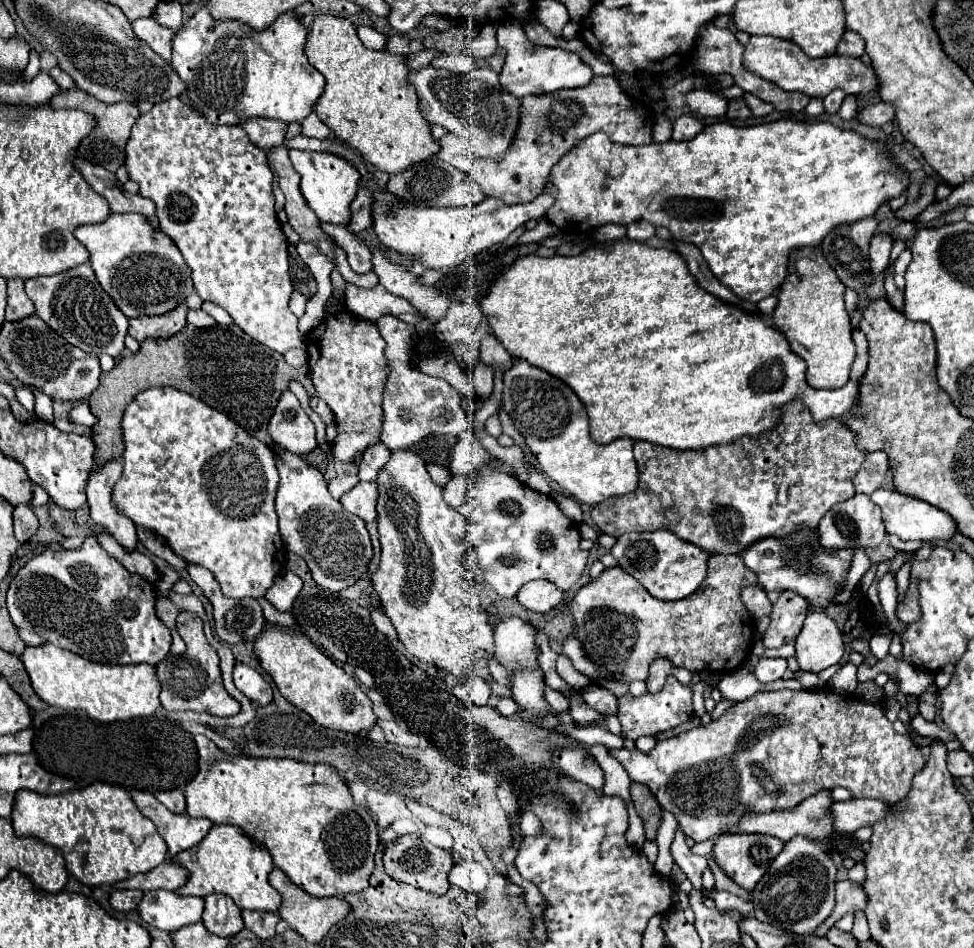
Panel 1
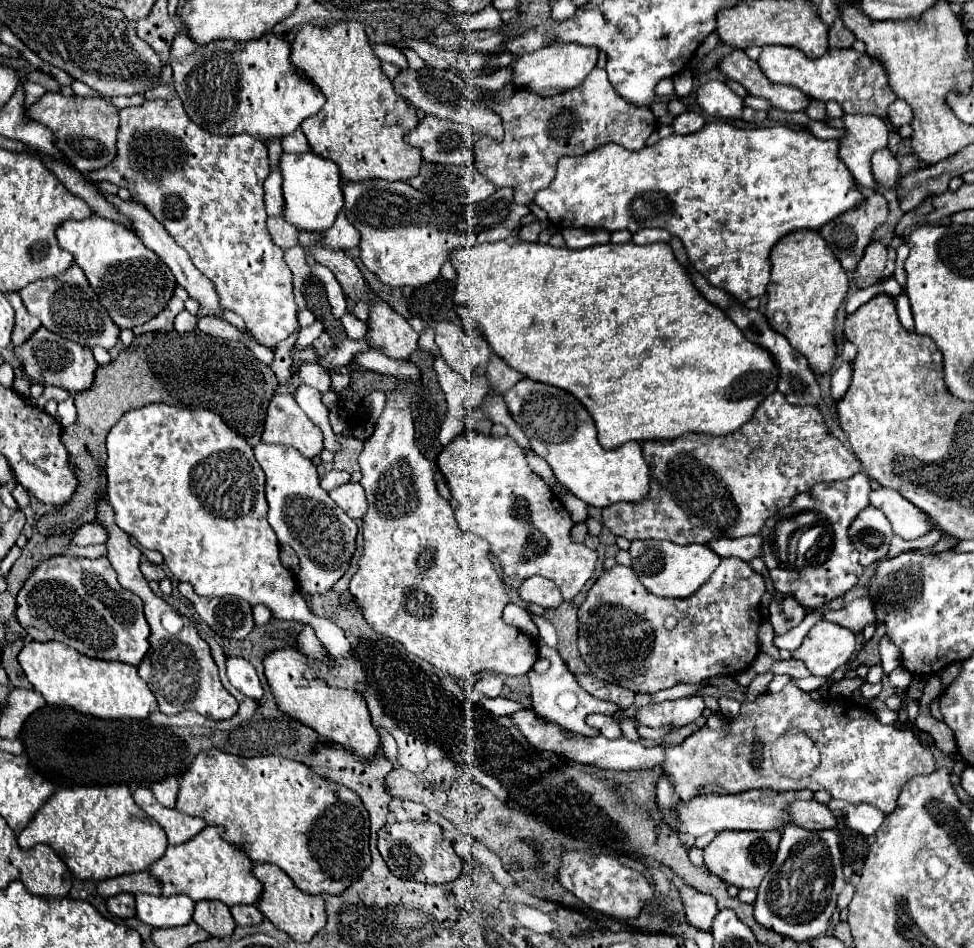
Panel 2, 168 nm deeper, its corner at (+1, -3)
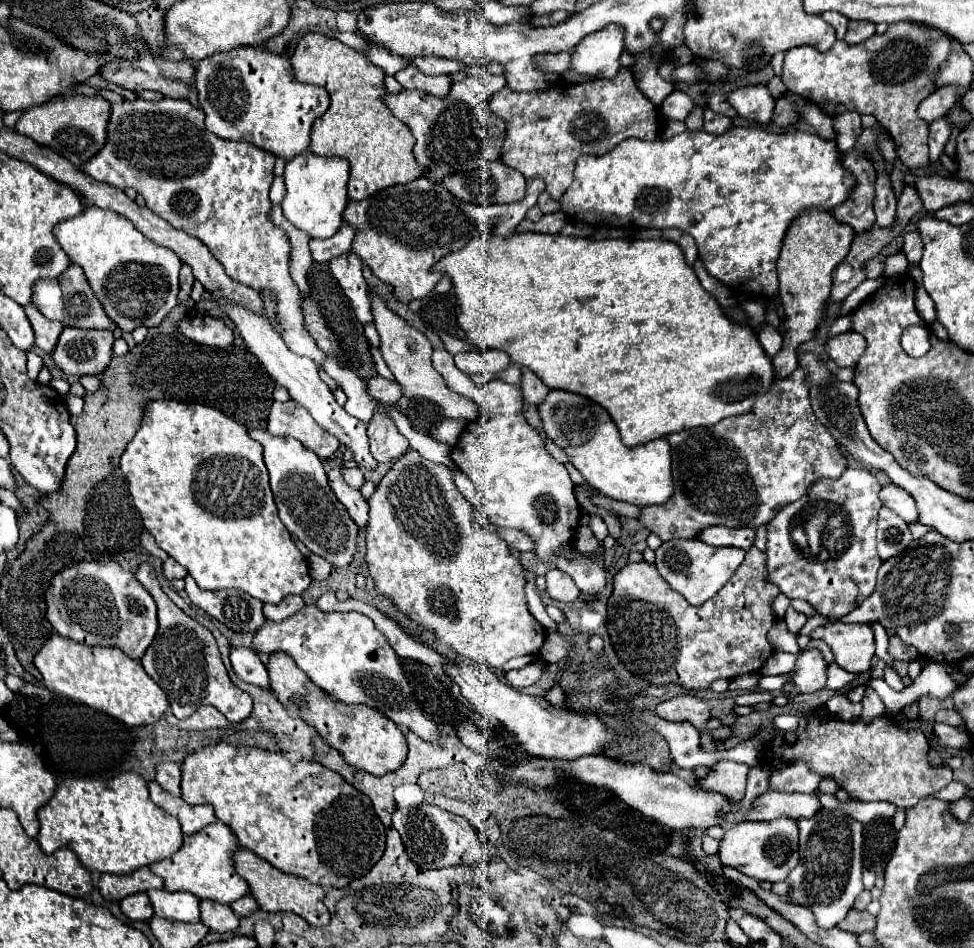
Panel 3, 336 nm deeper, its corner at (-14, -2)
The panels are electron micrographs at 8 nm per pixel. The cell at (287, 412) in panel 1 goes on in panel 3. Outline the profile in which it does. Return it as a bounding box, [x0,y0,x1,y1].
[268,399,340,461]

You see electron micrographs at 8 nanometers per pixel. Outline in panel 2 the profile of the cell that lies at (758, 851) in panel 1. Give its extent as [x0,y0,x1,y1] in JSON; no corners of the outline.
[705,830,781,888]

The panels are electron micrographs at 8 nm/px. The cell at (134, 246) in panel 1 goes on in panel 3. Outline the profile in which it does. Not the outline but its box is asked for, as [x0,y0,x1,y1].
[54,207,180,331]

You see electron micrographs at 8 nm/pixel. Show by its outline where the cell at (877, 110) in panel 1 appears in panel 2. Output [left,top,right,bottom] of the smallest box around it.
[889,100,913,126]

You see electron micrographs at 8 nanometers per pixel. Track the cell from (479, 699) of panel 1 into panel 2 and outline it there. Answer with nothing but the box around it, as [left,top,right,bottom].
[471,674,505,700]

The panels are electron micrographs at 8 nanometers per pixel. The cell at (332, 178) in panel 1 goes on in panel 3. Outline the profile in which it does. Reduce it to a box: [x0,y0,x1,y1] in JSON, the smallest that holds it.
[282,153,348,239]

